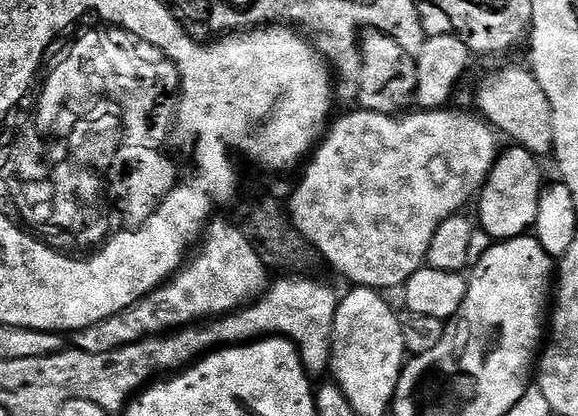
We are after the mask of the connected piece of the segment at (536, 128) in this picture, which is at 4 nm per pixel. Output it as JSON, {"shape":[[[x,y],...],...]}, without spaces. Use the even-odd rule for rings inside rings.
{"shape":[[[507,67],[504,71],[495,71],[479,83],[479,92],[475,95],[482,118],[486,119],[496,131],[507,135],[516,144],[522,145],[536,157],[552,150],[553,125],[551,124],[551,106],[530,70],[519,67]]]}

